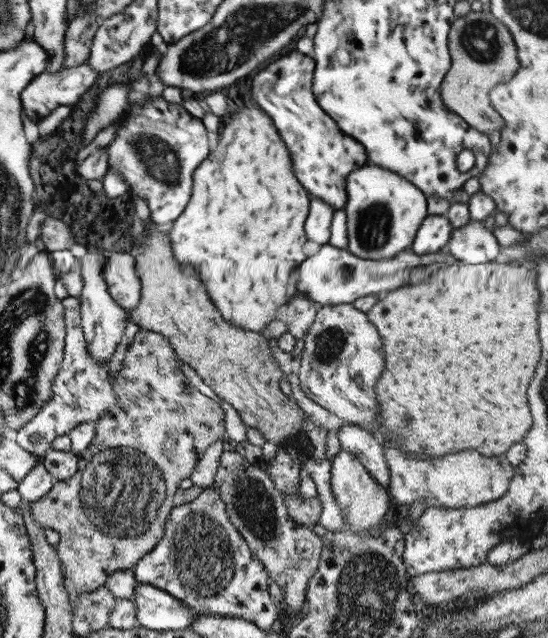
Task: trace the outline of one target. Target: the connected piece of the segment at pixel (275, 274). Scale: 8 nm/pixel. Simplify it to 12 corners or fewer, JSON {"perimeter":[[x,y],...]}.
{"perimeter":[[232,106],[168,231],[222,318],[260,333],[306,258],[310,194]]}

